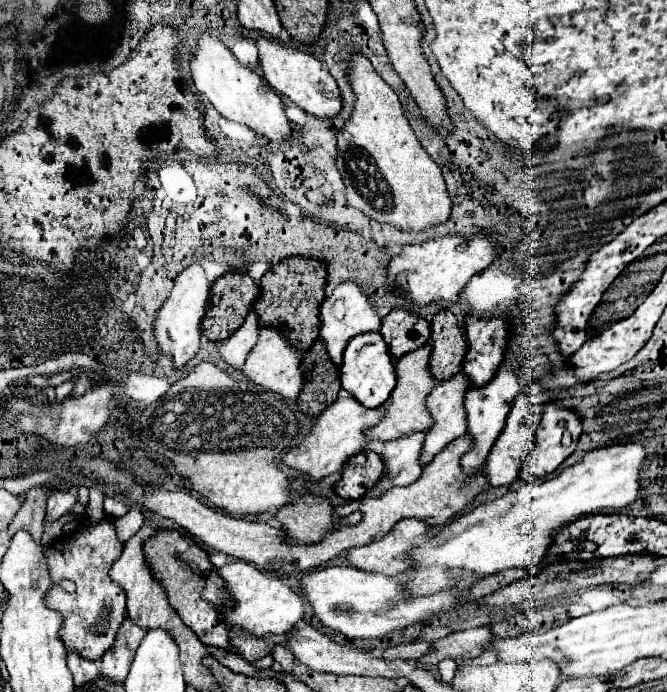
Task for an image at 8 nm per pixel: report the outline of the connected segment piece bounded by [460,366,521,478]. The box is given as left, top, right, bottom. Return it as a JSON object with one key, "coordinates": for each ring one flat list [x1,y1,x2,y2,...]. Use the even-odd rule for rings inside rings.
{"coordinates":[[500,366,500,370,496,372,492,382,488,382,482,388,474,388,474,390,466,392,466,402,464,402,466,412,468,412,466,436,470,436,470,440,472,440,472,448,460,460,460,466,462,466,462,472,464,472,466,478,474,476,482,468,492,444,500,436,500,432,504,428,504,422,506,422,506,416,508,416,508,412,512,408,512,402,514,402,516,394,521,390,521,386,518,386,518,379,519,377,512,372,510,366]]}

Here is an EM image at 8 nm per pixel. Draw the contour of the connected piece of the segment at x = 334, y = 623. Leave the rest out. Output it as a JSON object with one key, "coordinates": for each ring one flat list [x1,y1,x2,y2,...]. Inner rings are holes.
{"coordinates":[[330,566,330,568,322,568,322,570,316,570,316,572,310,572,306,576,300,578,300,590,302,594,306,596,306,600,312,604,312,610,314,610,314,616,328,628,344,634,346,638,380,638,380,636,386,636,388,632,396,630,396,628,406,628,406,626,412,626,416,622,422,622,426,616,432,616,432,614,440,614,452,606,458,604,456,600,456,594,470,588,476,578,464,570,458,570,456,572,456,578,458,578,458,584,452,588,452,590,444,590,440,594,434,594,434,596,426,596,426,598,406,598,404,596,404,584,402,584,402,576,384,576,384,574,376,574,376,572,362,572,362,570,356,570,352,566],[390,600,396,600,396,606,390,606]]}

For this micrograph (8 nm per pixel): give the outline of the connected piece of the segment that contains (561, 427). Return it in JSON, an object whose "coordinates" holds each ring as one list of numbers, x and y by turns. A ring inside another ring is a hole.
{"coordinates":[[556,402,546,404,546,406,544,406,542,422,540,422,540,426,538,426,538,430,536,430,536,444,534,444,534,448,528,452,528,456,524,458,524,464,522,464,522,470,520,470,522,482,534,484,534,482,538,482,540,478,552,474,552,472,576,450,576,444,578,444,580,434,582,434,582,420,578,418,576,412,558,408]]}

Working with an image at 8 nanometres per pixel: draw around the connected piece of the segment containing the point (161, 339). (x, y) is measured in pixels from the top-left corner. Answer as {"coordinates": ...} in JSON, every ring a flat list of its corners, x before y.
{"coordinates":[[192,264,176,278,170,298,162,304,162,308,158,310,158,314,154,318,154,336,156,336,158,348,172,362,172,366,176,370,184,368,198,352,200,336,202,336,200,320,204,318,208,302,210,302,210,282,206,280,202,266]]}

